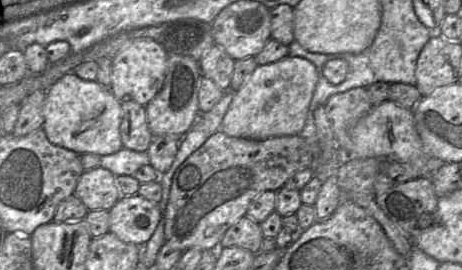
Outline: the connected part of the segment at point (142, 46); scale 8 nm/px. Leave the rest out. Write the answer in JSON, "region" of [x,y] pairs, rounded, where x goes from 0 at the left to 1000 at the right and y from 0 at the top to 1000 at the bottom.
{"region":[[[325,141],[297,144],[266,174],[240,222],[240,341],[258,374],[286,370],[316,393],[353,319],[361,193]]]}

